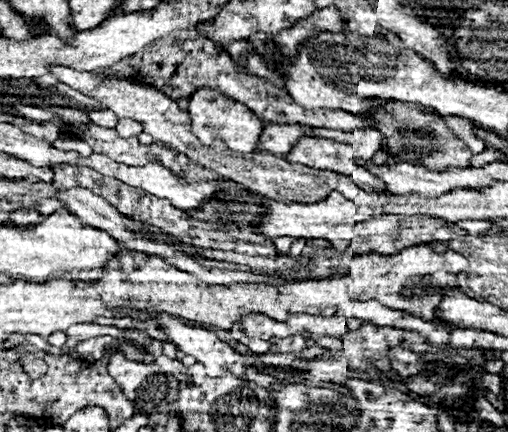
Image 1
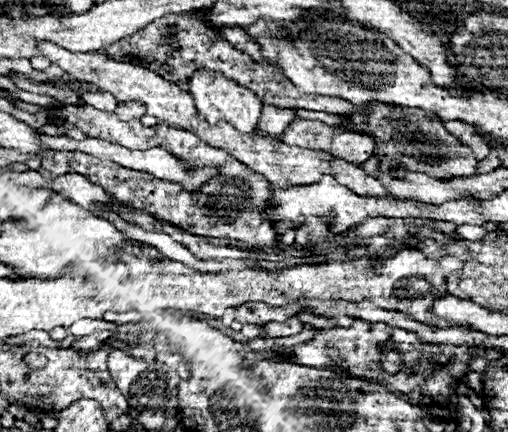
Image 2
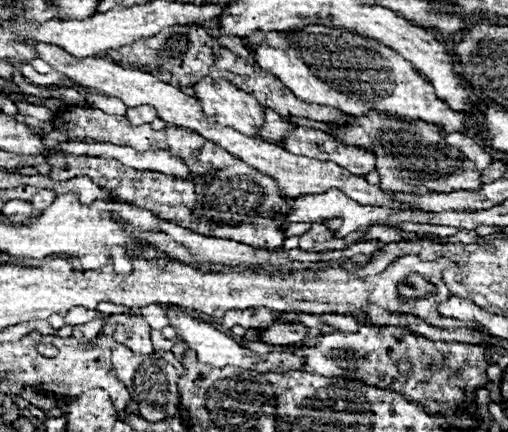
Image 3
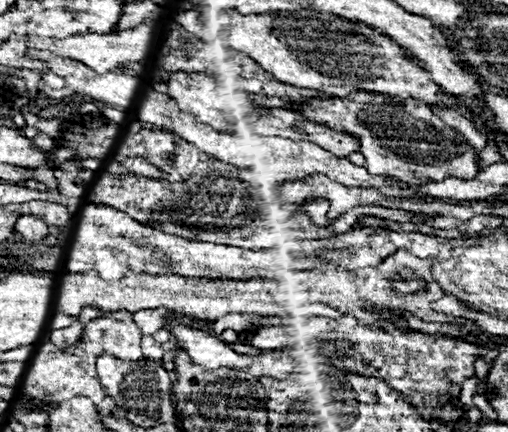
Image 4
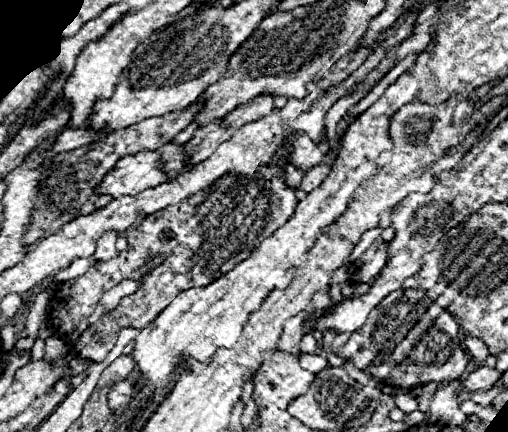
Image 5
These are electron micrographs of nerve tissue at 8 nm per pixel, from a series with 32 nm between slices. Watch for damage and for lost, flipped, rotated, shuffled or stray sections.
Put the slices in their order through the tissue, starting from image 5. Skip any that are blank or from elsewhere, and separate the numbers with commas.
5, 4, 3, 2, 1

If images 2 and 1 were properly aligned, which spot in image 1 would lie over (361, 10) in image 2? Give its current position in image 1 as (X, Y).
(358, 20)

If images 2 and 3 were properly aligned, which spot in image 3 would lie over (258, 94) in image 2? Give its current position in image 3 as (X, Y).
(261, 102)

